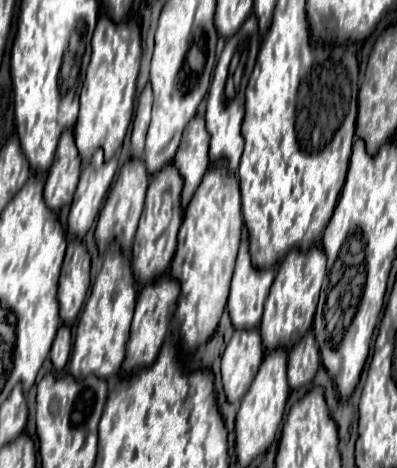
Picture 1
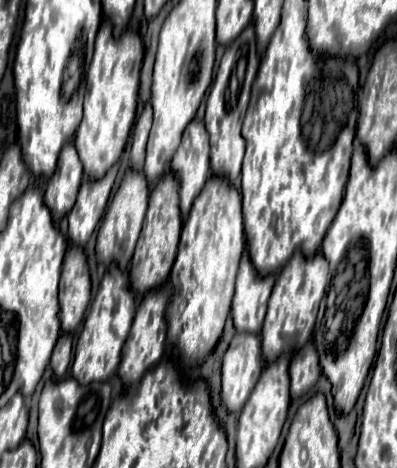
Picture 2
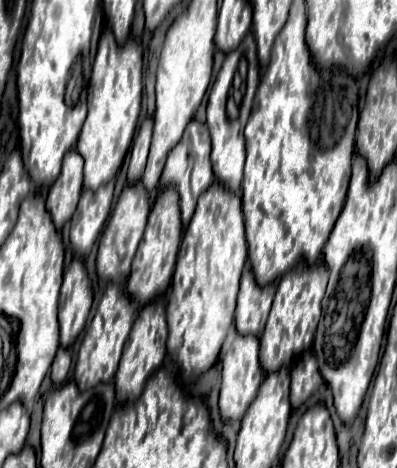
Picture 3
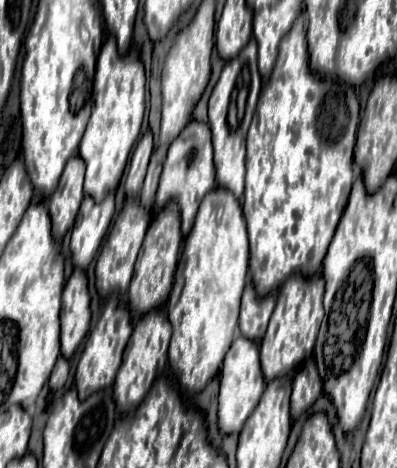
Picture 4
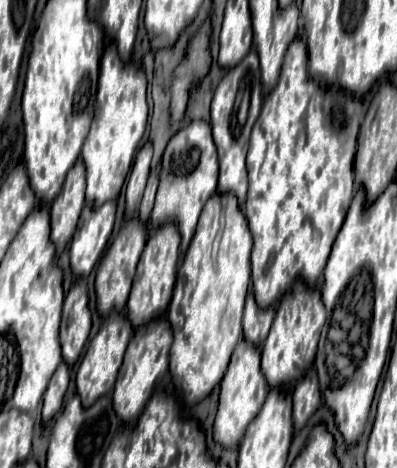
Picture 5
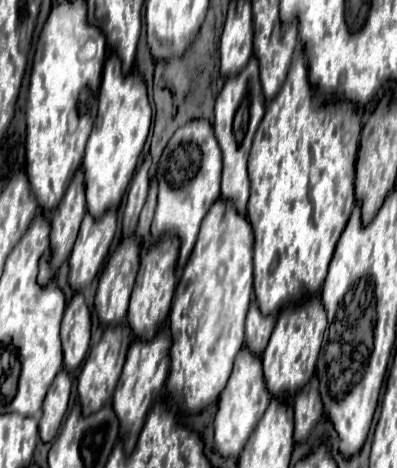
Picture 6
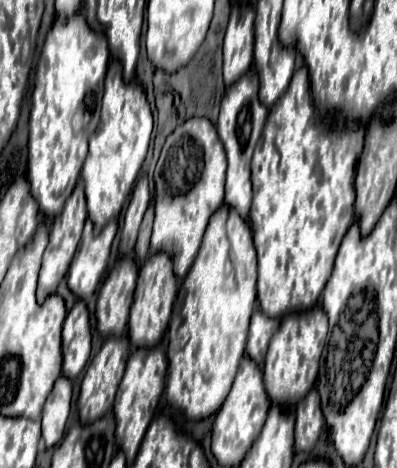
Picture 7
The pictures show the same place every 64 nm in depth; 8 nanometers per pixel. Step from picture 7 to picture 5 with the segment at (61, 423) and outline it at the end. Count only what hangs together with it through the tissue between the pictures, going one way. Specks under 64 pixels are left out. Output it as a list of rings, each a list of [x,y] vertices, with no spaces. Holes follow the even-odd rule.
[[[62,362],[62,364],[56,368],[56,372],[54,372],[50,384],[48,384],[48,390],[46,390],[46,394],[44,394],[44,408],[42,408],[42,418],[44,418],[44,422],[50,422],[52,416],[62,408],[62,398],[64,398],[64,392],[66,392],[66,388],[68,388],[68,382],[70,382],[68,364]]]

